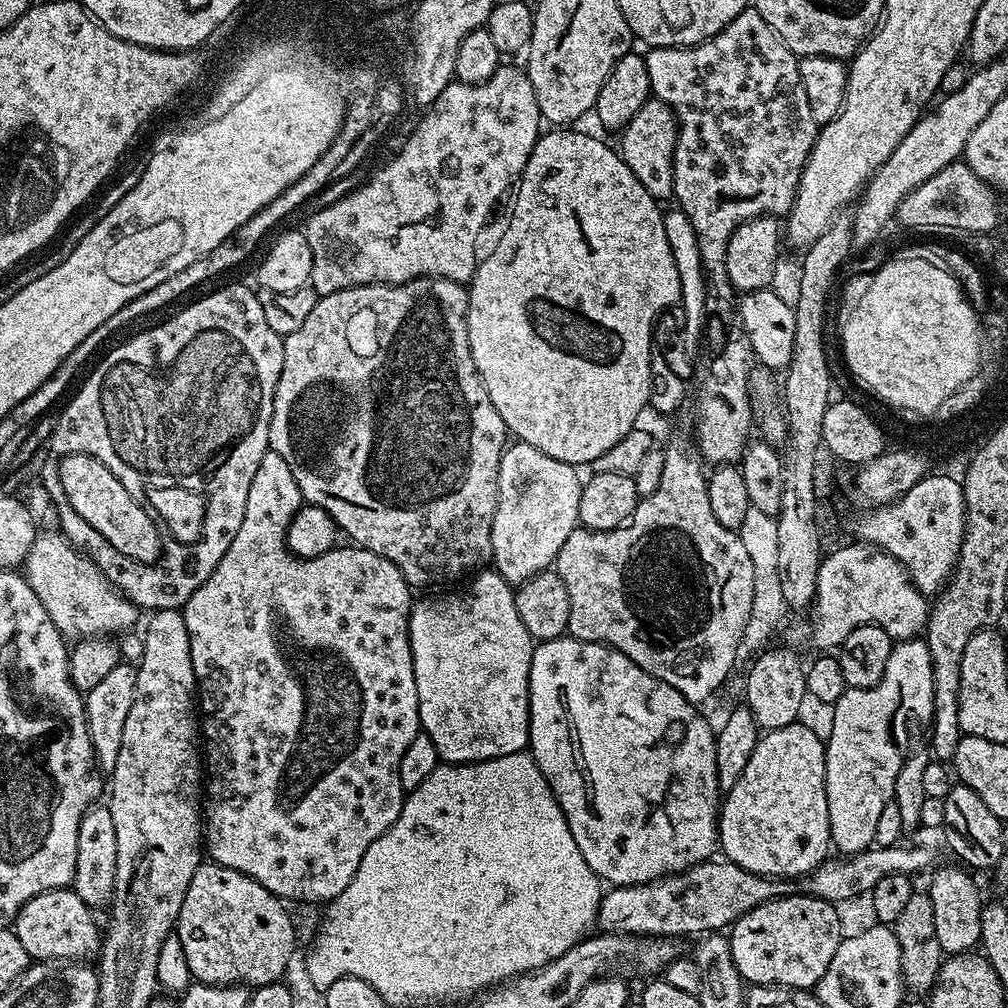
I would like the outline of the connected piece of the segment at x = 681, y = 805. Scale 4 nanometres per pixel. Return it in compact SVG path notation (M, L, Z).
M563 635L557 640L545 640L531 649L528 661L528 742L538 770L546 778L582 858L599 876L601 881L617 888L651 884L654 880L674 872L685 872L693 864L702 864L718 848L718 817L722 803L722 793L718 782L718 762L716 761L716 732L708 725L708 720L699 712L697 705L688 700L674 686L654 678L642 666L638 666L626 654L607 644L591 644L585 640L576 640L570 635Z

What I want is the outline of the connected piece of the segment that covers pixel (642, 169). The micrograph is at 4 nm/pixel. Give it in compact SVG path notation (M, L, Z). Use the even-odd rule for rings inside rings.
M649 98L644 103L642 110L630 118L630 122L619 133L620 144L618 151L620 156L634 170L634 178L646 186L646 190L658 202L664 202L672 196L672 187L674 186L674 146L676 145L676 115L672 108L666 106L662 101Z

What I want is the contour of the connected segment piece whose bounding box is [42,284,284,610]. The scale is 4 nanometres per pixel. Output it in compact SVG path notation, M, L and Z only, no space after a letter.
M232 284L229 288L220 288L217 292L212 292L209 296L204 296L201 300L193 302L189 308L181 310L177 316L169 318L165 324L160 324L157 328L148 328L145 332L140 332L137 336L129 338L125 344L120 344L117 348L109 347L107 351L103 353L104 361L93 370L88 376L88 381L81 386L76 392L76 397L69 402L64 408L64 413L60 416L60 421L56 424L56 433L52 436L52 448L57 452L57 457L64 457L68 455L89 455L90 458L97 459L98 462L102 462L111 474L114 474L115 478L118 478L119 482L122 482L124 486L132 484L132 480L138 478L138 472L142 472L142 478L144 478L144 472L170 472L170 476L156 476L156 482L146 482L140 490L140 494L144 496L146 492L154 492L156 490L156 484L160 484L160 480L174 480L174 472L180 472L184 474L184 464L176 464L176 462L192 462L192 468L190 470L200 470L200 468L216 468L216 470L210 470L204 480L204 484L214 484L216 488L204 488L204 496L202 496L202 518L204 518L204 512L206 512L206 492L212 492L212 498L210 498L210 506L214 508L212 512L212 520L208 524L218 524L216 528L222 528L222 524L230 524L226 526L224 530L230 532L230 534L220 534L220 536L206 536L206 544L204 546L198 546L196 548L196 554L194 554L194 560L192 560L192 548L190 548L190 542L188 540L178 540L174 536L168 536L162 526L160 520L158 520L158 514L154 510L154 506L146 500L146 502L138 502L138 505L142 506L146 510L146 514L150 516L154 526L157 527L158 534L161 538L161 546L163 548L163 555L154 564L143 564L142 562L134 561L133 558L128 558L125 554L120 554L118 550L114 548L102 536L98 534L97 530L94 530L93 526L76 514L74 507L70 506L70 502L67 501L66 494L63 493L62 484L59 481L59 474L57 469L52 466L45 467L42 473L42 481L48 487L48 496L56 503L56 516L60 519L58 524L59 531L63 532L64 537L68 539L72 545L77 548L78 551L89 556L94 562L94 566L98 566L98 570L105 578L111 582L111 584L119 590L120 594L127 598L129 602L136 605L137 609L144 610L159 610L162 608L178 608L183 609L184 603L190 598L190 594L194 594L194 590L198 590L198 586L202 586L202 582L206 582L210 578L210 574L214 570L214 566L218 566L218 562L222 562L222 554L226 554L226 550L230 550L230 542L234 542L234 534L238 534L238 530L242 526L242 518L246 514L246 497L250 495L250 482L254 482L254 474L258 470L258 462L262 462L262 458L270 451L268 446L268 435L270 434L270 418L272 417L272 411L274 410L274 390L278 386L278 378L282 374L282 358L284 357L284 337L274 334L274 330L266 322L266 313L262 311L262 302L259 295L254 291L251 292L244 284Z

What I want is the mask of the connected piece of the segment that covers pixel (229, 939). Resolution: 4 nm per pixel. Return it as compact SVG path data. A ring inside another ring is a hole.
M202 862L198 870L194 870L194 878L190 878L174 929L182 942L182 950L186 950L186 966L190 966L193 981L217 986L247 986L252 990L283 981L284 971L296 952L296 928L284 908L287 908L285 901L272 895L254 878L221 864Z

